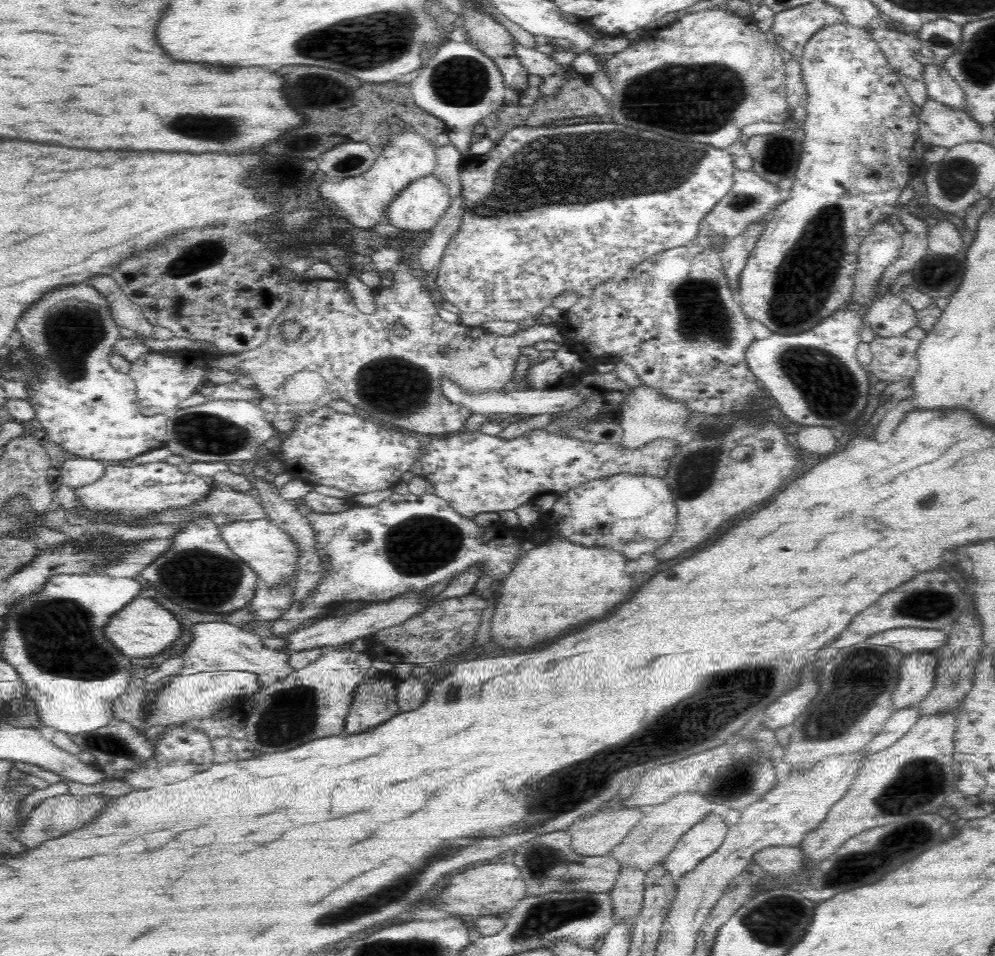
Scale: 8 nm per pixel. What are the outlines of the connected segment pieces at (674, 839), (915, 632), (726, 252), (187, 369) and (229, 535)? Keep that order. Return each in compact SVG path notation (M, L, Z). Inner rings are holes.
M682 792L671 796L664 804L646 809L638 826L610 852L610 855L620 864L627 864L632 868L647 872L654 864L662 862L667 857L682 835L692 830L696 824L710 815L723 815L726 809L705 798L701 792Z
M895 628L872 634L868 641L880 646L893 646L905 655L914 650L936 650L944 646L947 634L938 629Z
M754 223L739 237L726 239L724 246L717 246L728 279L728 286L734 292L734 296L736 294L739 296L741 272L744 270L751 250L756 246L764 229L762 223Z
M180 344L174 353L146 354L144 358L132 363L128 373L135 382L141 414L154 416L168 412L168 410L178 407L180 402L194 392L208 389L208 381L204 377L205 360L208 354L207 351Z
M268 518L260 520L230 520L219 526L221 537L228 543L234 555L245 561L256 572L259 581L266 587L274 587L285 579L296 576L298 550L296 543Z

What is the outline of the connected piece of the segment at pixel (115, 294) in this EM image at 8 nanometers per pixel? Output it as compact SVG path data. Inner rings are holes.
M100 275L90 280L89 284L106 297L113 321L118 326L133 330L144 339L155 338L154 324L148 322L143 309L122 292L113 276Z

